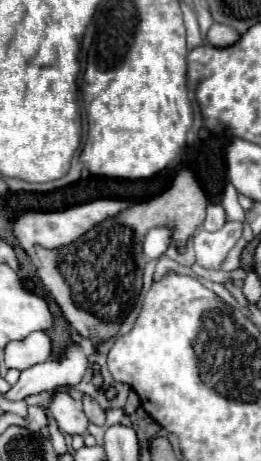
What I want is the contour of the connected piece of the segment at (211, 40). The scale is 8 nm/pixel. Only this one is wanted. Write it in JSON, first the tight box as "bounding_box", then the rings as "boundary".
{"bounding_box":[206,24,240,48],"boundary":[[[212,24],[206,34],[208,44],[212,44],[216,48],[230,46],[232,42],[236,42],[236,38],[240,38],[240,34],[236,34],[236,30],[228,30],[228,26],[220,26],[220,24]]]}

